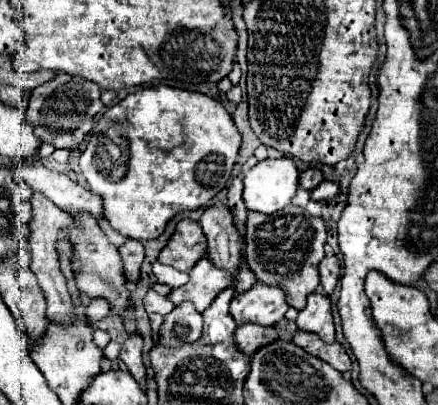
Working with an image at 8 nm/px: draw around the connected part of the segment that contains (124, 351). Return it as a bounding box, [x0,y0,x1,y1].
[119,333,145,389]

